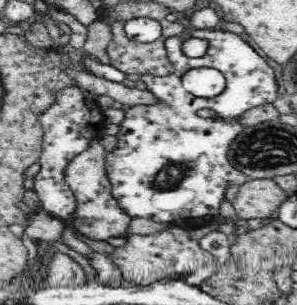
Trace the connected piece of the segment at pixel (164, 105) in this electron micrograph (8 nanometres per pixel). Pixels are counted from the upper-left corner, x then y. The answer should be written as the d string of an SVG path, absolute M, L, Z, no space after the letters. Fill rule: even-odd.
M194 29L187 38L171 37L164 42L169 60L174 66L173 74L141 75L141 80L146 84L146 90L157 97L157 102L135 105L125 111L125 117L120 123L120 131L117 133L116 147L108 153L106 158L106 170L108 180L112 185L112 196L132 218L147 218L165 225L193 229L219 218L219 206L222 204L230 183L243 186L249 180L243 173L237 171L233 164L229 163L229 147L243 128L238 118L254 106L273 103L280 89L279 78L278 75L273 74L273 68L240 35L222 29ZM187 38L206 40L208 44L206 53L199 58L189 58L185 55L183 42ZM199 67L216 68L224 74L226 87L221 94L213 98L201 98L185 90L181 76L187 70ZM204 108L214 110L216 117L199 117L197 111Z

